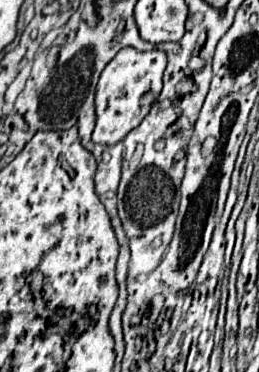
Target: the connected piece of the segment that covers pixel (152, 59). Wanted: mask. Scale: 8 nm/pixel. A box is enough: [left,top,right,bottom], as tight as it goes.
[93,48,167,144]

